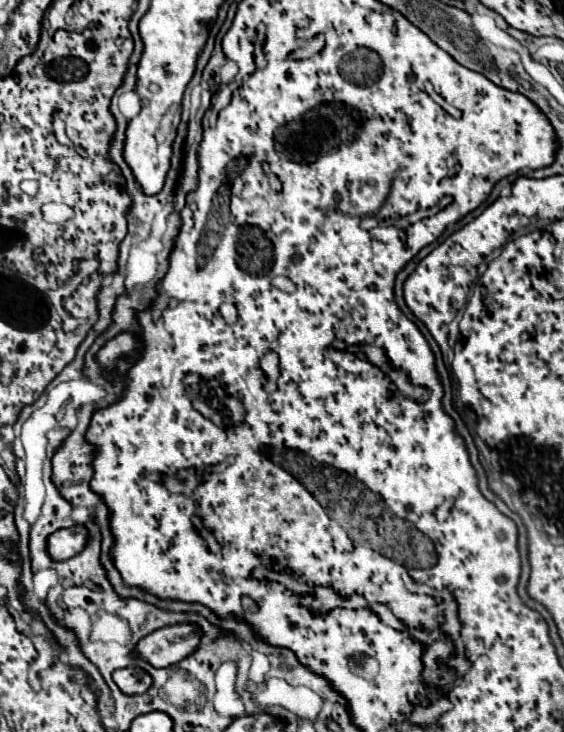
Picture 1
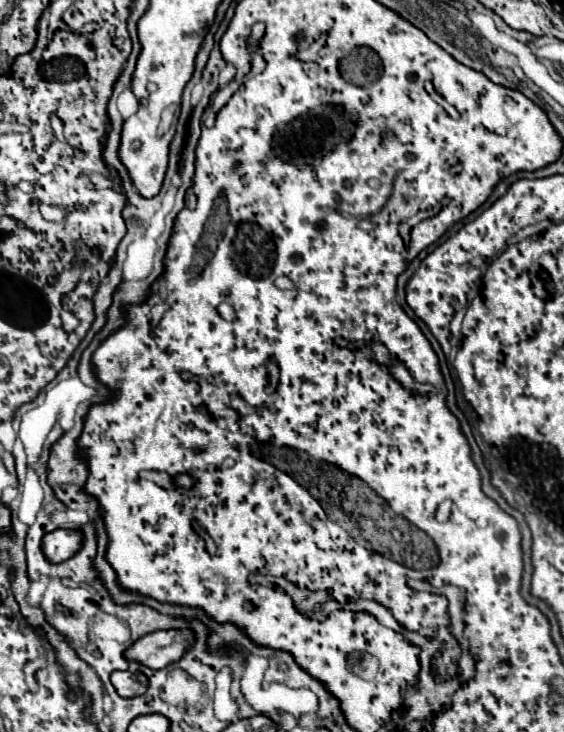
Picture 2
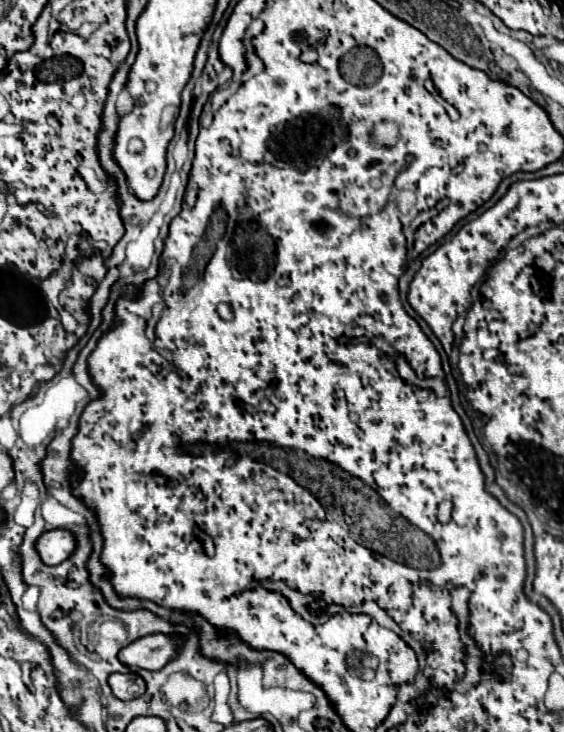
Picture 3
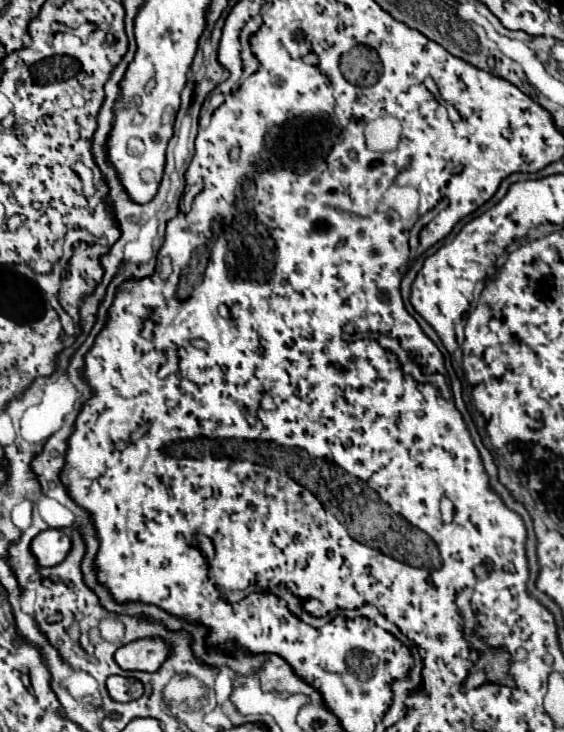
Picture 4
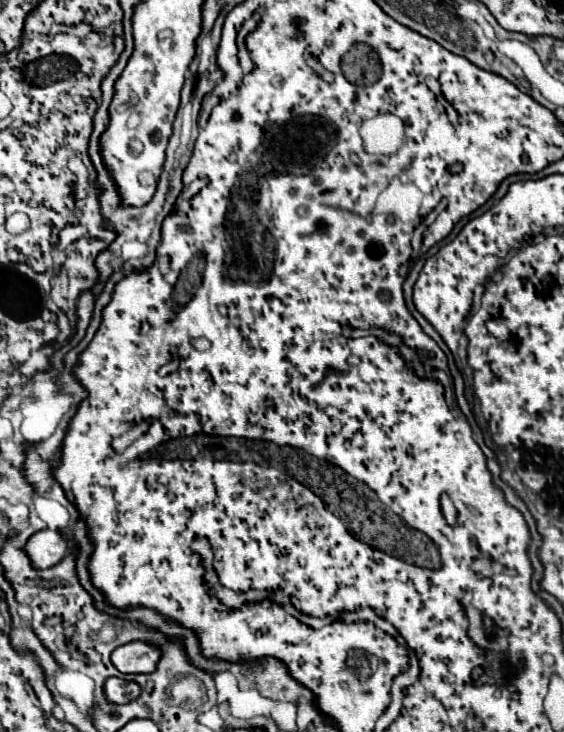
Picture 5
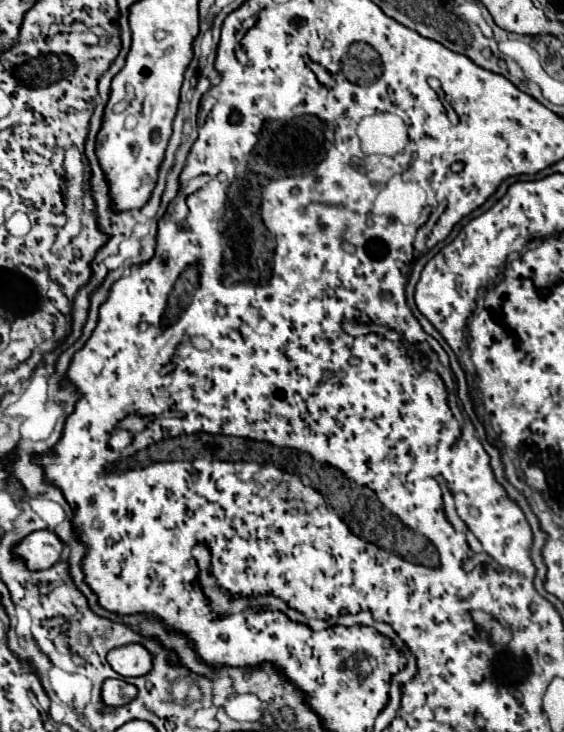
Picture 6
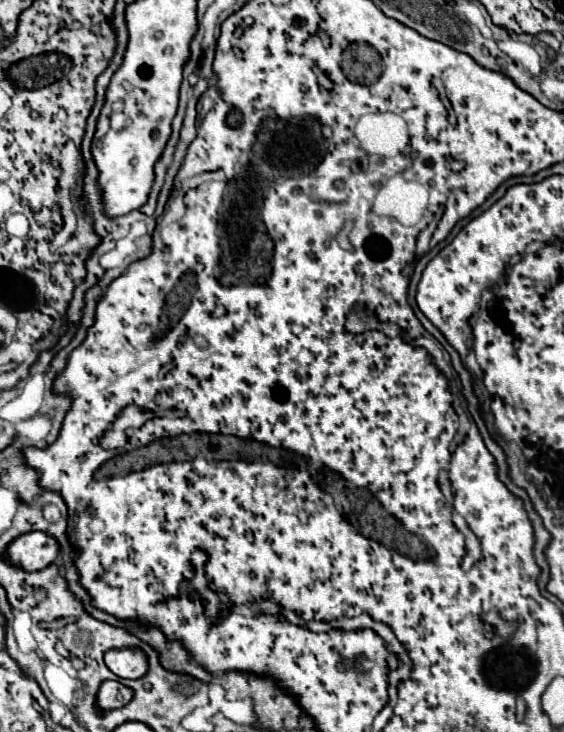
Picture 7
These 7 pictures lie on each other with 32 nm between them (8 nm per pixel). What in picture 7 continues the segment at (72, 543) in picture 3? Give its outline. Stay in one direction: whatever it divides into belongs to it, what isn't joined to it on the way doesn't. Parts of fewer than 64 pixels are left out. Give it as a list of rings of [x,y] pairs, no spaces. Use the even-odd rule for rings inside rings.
[[[30,532],[16,538],[8,546],[8,562],[22,566],[28,572],[48,568],[60,554],[60,544],[46,532]]]

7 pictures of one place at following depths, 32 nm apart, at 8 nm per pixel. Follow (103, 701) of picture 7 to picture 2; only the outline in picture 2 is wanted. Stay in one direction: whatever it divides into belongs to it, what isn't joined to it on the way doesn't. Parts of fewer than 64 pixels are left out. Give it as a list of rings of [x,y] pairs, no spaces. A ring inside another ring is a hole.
[[[118,670],[118,672],[112,672],[110,678],[112,678],[112,684],[116,686],[118,694],[124,698],[140,696],[148,688],[148,678],[138,670],[134,674],[130,674],[130,670]]]

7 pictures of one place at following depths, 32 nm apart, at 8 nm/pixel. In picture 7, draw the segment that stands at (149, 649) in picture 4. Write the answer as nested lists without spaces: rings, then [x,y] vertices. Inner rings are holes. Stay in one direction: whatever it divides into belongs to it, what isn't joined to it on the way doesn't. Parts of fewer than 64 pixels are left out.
[[[140,648],[108,650],[104,662],[120,678],[142,678],[148,672],[148,658]]]

